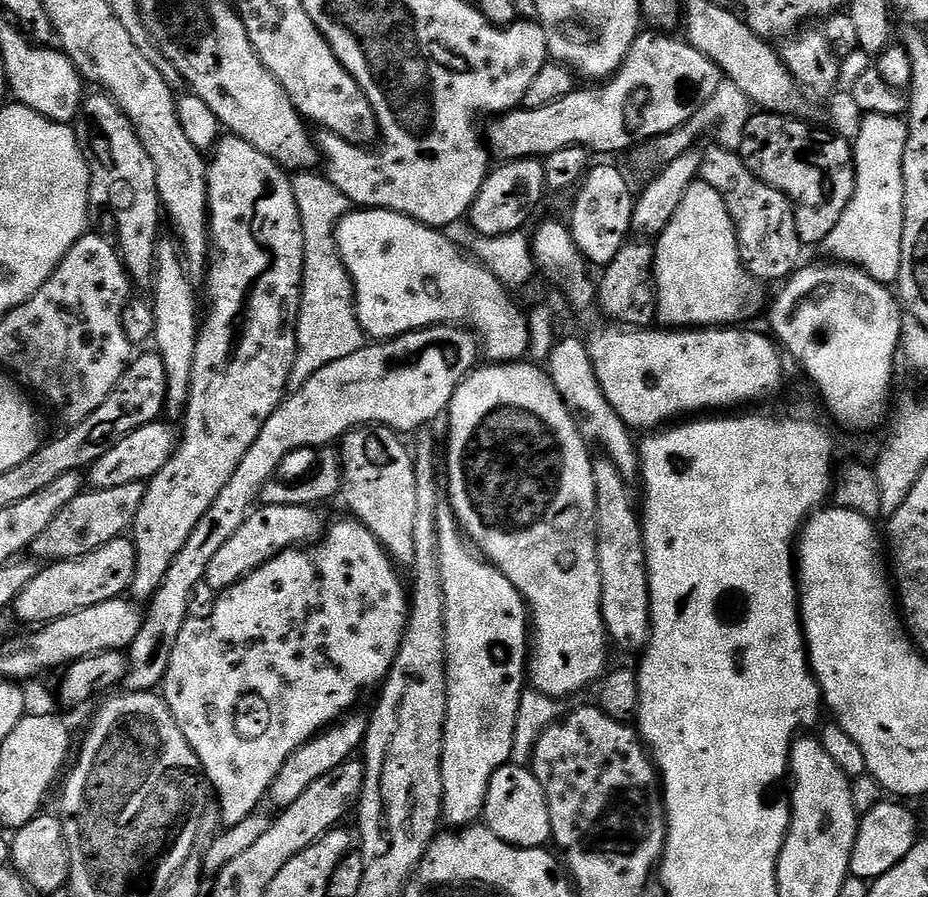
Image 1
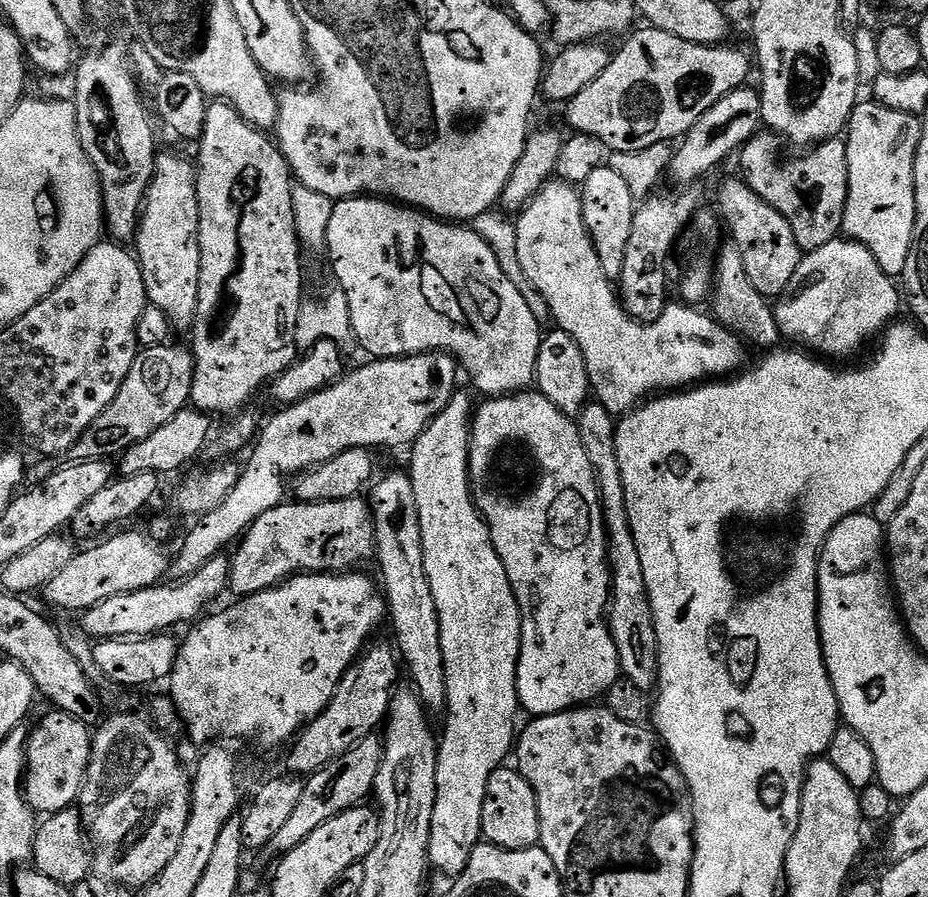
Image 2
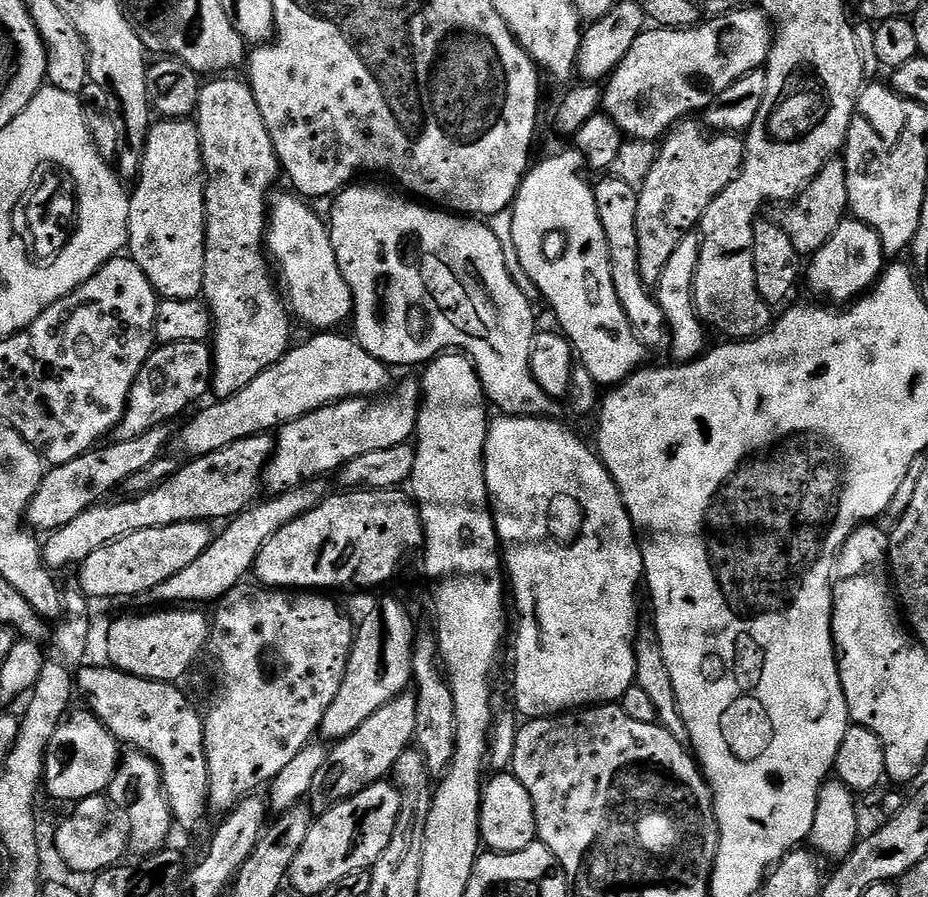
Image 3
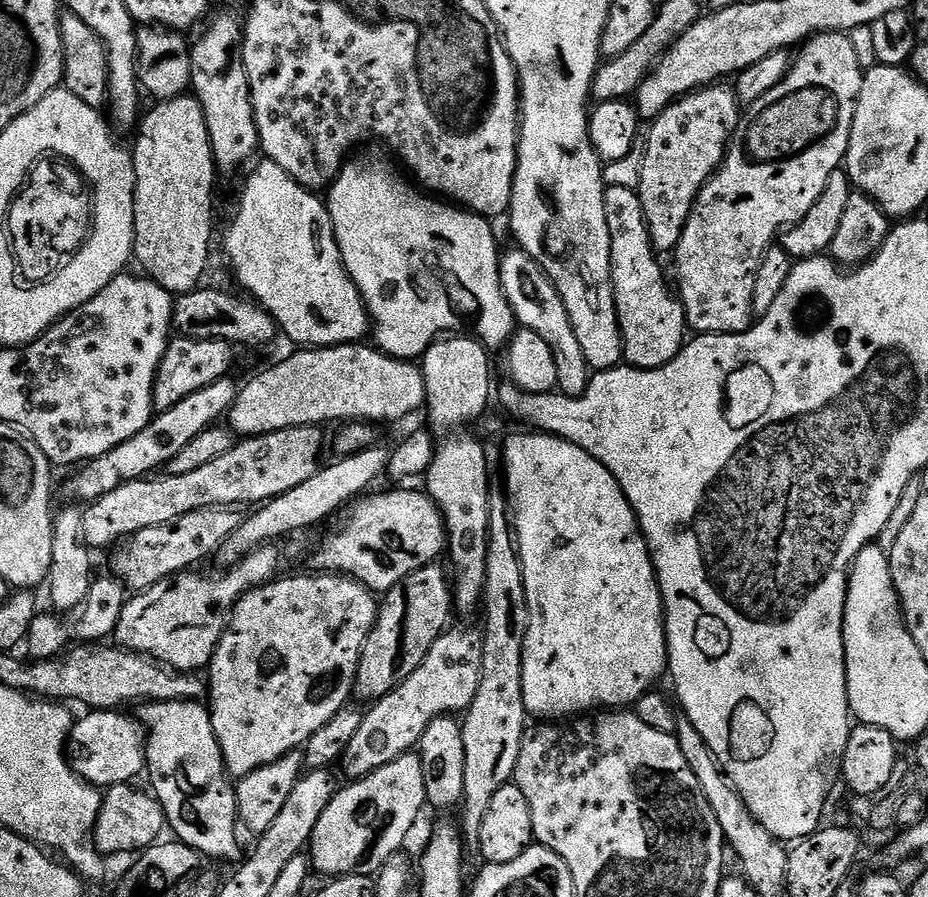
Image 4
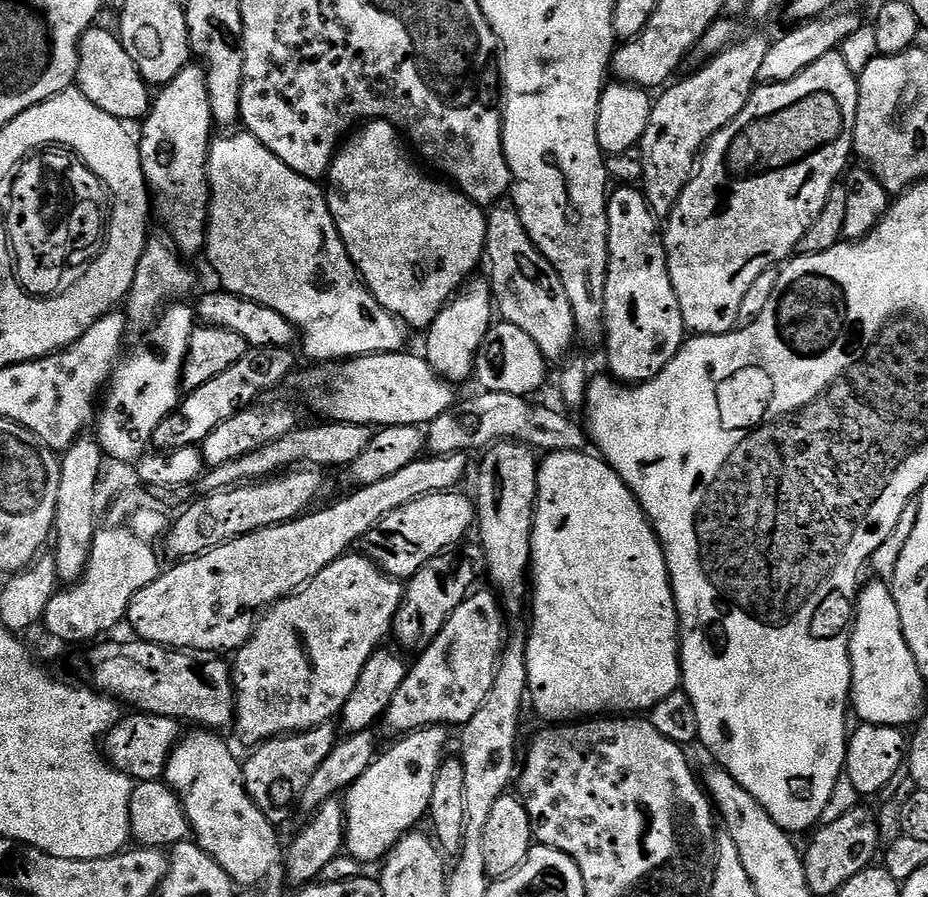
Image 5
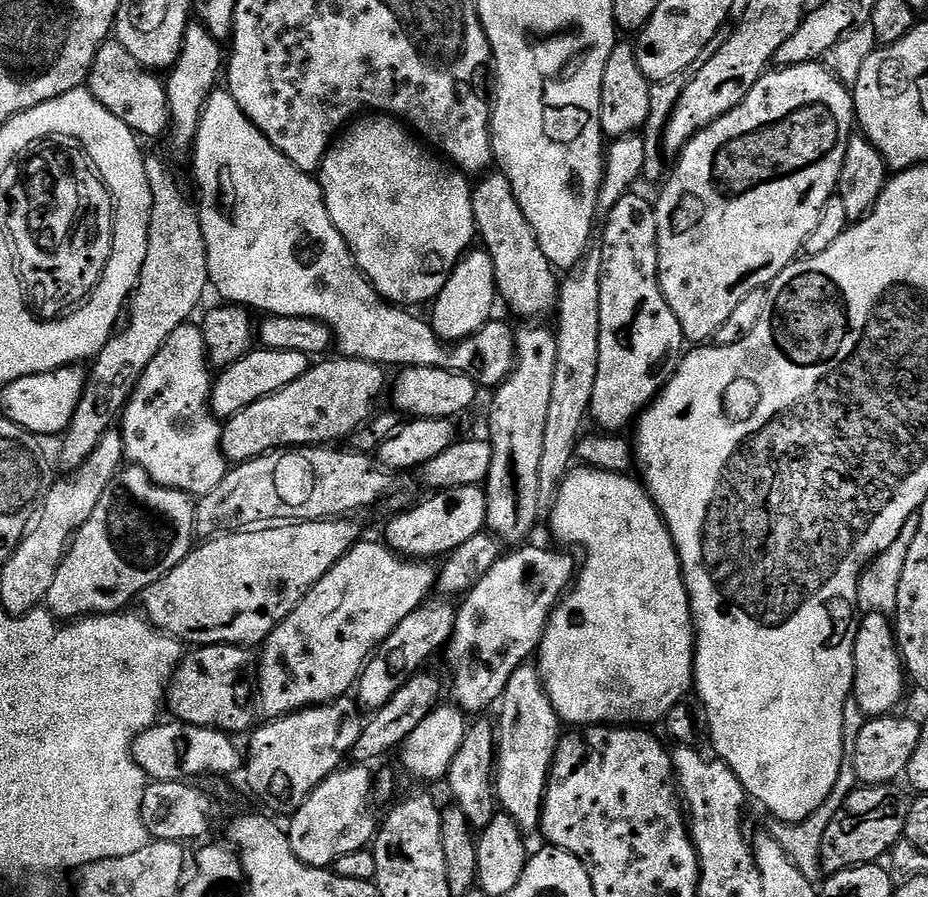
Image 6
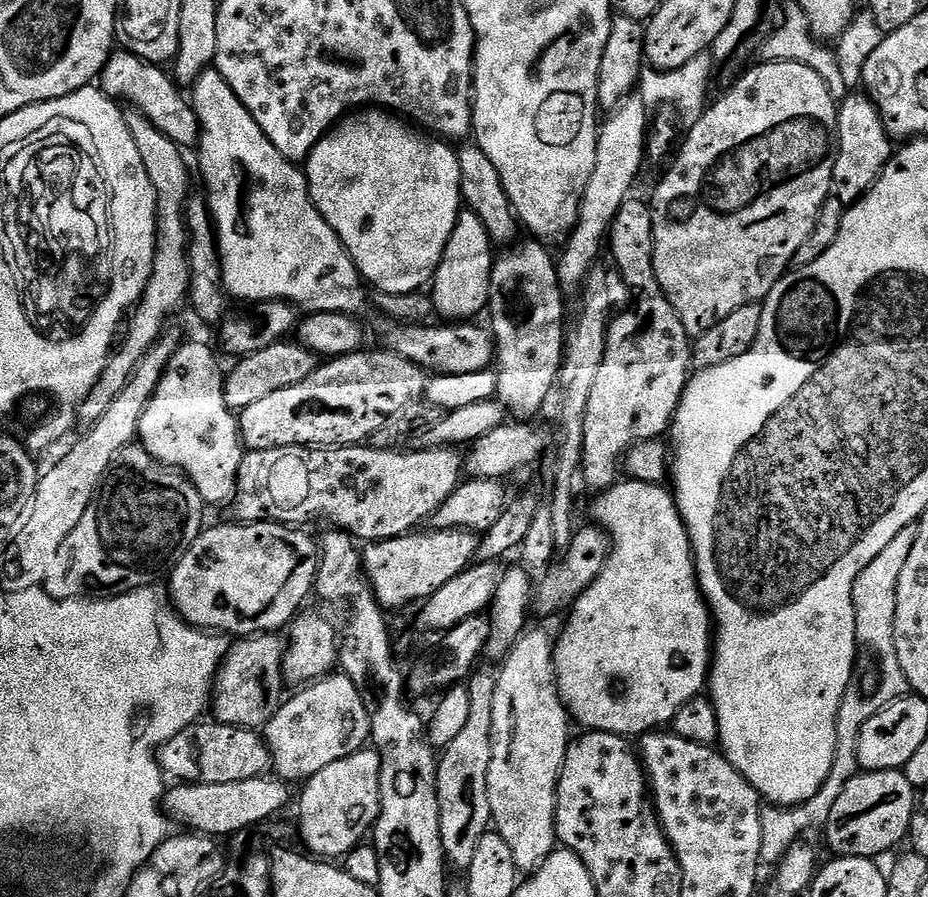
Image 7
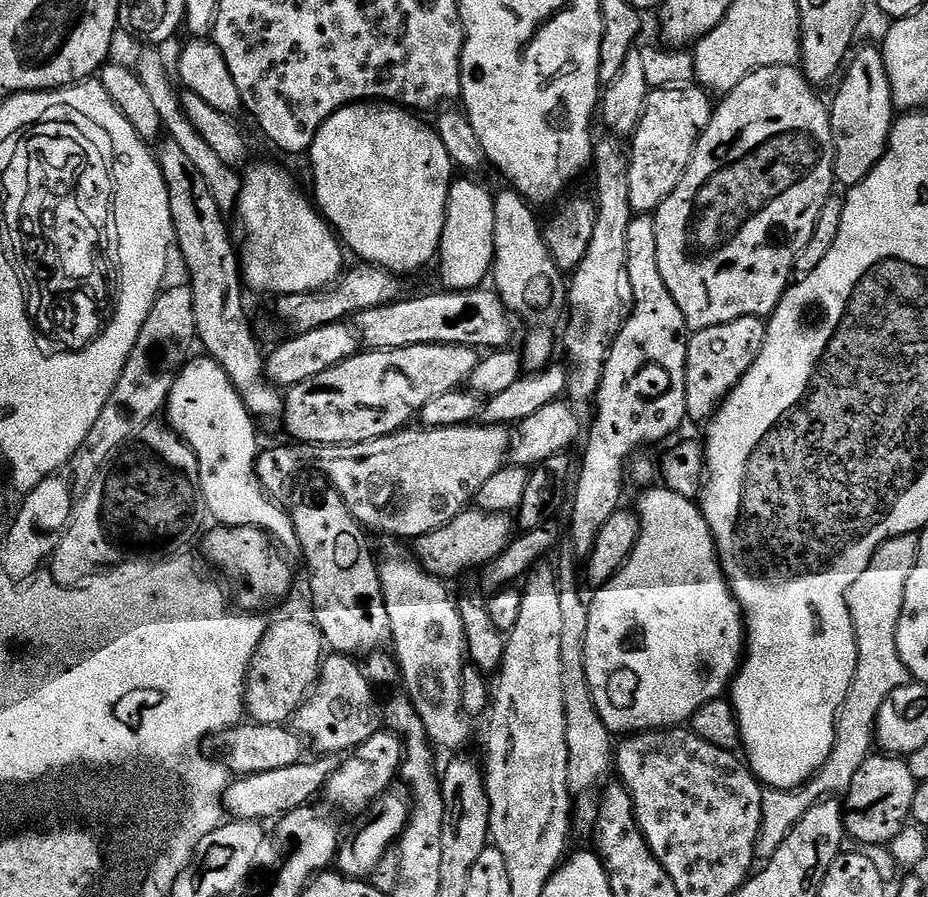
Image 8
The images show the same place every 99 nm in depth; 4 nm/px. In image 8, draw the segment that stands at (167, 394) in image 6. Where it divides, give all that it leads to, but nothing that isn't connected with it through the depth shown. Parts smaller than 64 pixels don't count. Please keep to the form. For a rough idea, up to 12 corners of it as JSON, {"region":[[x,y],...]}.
{"region":[[189,359],[166,405],[207,515],[299,549],[256,476],[256,424],[226,370]]}

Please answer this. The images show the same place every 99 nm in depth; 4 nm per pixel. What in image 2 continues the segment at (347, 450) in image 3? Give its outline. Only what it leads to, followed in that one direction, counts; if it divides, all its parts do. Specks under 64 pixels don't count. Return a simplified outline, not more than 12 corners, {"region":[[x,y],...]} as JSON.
{"region":[[447,352],[372,358],[281,407],[171,557],[231,549],[293,478],[415,444],[458,390]]}

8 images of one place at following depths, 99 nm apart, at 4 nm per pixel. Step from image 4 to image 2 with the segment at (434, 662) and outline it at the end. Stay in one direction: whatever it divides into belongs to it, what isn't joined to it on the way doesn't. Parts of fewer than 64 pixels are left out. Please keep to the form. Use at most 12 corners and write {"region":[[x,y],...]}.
{"region":[[381,737],[304,780],[302,802],[270,846],[276,854],[373,795]]}

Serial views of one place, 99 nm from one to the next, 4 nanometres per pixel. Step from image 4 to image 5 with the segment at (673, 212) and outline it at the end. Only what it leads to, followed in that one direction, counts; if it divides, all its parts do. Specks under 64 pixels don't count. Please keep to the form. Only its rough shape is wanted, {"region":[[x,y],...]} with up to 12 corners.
{"region":[[769,37],[729,43],[653,101],[640,188],[672,212],[758,87]]}

